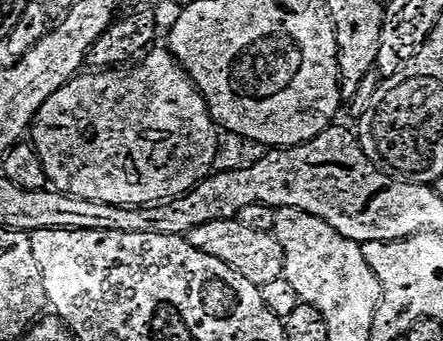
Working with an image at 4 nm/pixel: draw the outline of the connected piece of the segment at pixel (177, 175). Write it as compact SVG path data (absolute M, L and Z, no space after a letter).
M147 49L127 70L98 68L95 74L79 72L38 106L28 134L53 189L88 200L142 206L172 198L198 181L198 169L211 161L214 152L216 126L186 69L169 49L154 49Z

